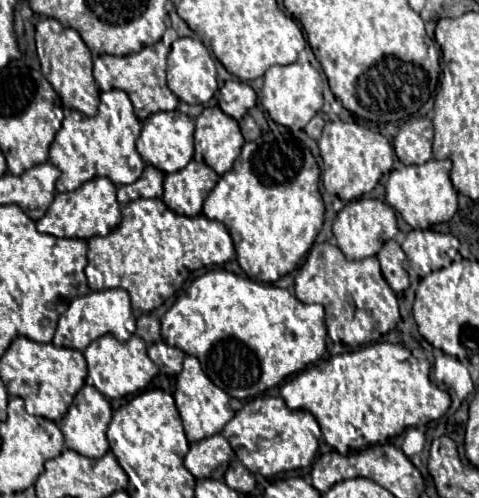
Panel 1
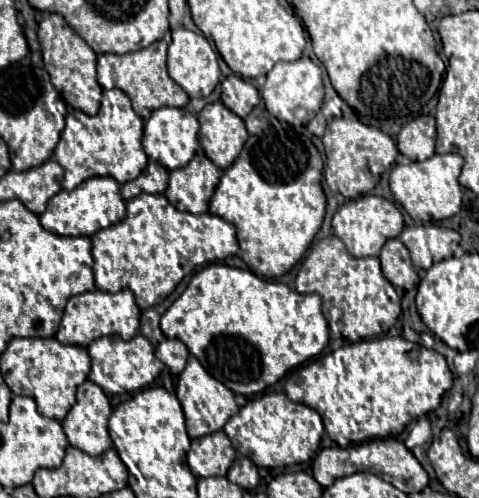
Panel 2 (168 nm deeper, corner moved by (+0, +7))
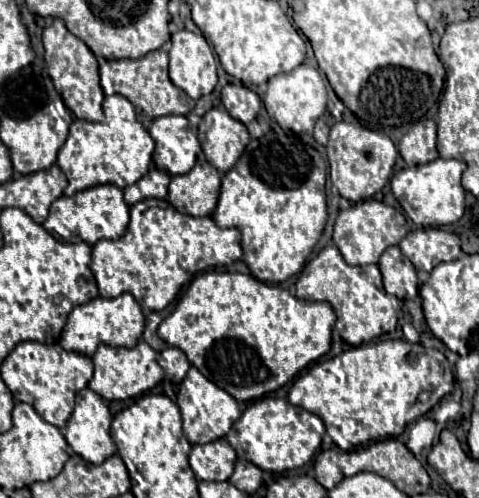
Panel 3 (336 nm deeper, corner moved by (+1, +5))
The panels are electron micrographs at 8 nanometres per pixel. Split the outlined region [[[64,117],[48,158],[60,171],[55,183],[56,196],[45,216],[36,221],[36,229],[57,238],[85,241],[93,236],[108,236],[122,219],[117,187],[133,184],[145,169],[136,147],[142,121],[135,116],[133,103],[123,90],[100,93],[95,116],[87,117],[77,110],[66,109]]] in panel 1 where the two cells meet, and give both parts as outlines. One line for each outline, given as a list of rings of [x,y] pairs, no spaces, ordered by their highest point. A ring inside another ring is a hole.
[[[123,90],[100,93],[100,104],[95,116],[87,117],[77,110],[66,109],[64,117],[62,126],[51,144],[48,158],[60,171],[59,179],[55,183],[56,193],[73,192],[95,177],[108,178],[116,187],[133,184],[141,177],[145,162],[137,152],[136,140],[141,133],[142,121],[135,116],[133,103]]]
[[[104,177],[92,178],[73,192],[56,193],[45,216],[36,221],[36,229],[57,238],[78,238],[85,241],[93,236],[108,236],[122,219],[122,205],[117,201],[116,193],[115,184]]]

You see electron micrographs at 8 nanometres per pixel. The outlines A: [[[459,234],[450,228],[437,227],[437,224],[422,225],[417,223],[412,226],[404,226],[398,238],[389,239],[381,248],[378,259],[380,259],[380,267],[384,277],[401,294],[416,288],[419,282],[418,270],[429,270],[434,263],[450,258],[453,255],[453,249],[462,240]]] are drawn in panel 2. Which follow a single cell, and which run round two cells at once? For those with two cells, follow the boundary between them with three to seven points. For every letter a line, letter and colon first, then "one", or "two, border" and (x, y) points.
A: two, border (398, 237), (406, 248), (412, 265), (417, 270)

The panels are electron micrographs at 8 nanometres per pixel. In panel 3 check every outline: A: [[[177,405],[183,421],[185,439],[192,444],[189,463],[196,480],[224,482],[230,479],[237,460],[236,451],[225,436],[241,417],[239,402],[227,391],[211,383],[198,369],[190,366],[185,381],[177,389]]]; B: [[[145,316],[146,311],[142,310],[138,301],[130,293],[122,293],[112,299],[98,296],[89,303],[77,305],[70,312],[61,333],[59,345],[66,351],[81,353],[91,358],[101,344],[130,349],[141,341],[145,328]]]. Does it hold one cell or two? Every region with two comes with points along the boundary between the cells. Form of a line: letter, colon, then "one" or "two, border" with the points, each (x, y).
A: two, border (224, 437), (221, 436), (209, 442), (193, 445)
B: one

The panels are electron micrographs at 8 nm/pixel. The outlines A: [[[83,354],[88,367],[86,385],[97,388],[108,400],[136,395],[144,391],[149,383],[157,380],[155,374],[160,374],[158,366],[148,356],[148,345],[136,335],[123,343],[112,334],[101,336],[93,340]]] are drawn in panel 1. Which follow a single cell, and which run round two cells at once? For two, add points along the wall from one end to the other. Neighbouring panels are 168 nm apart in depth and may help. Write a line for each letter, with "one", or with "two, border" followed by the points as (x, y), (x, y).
A: one

